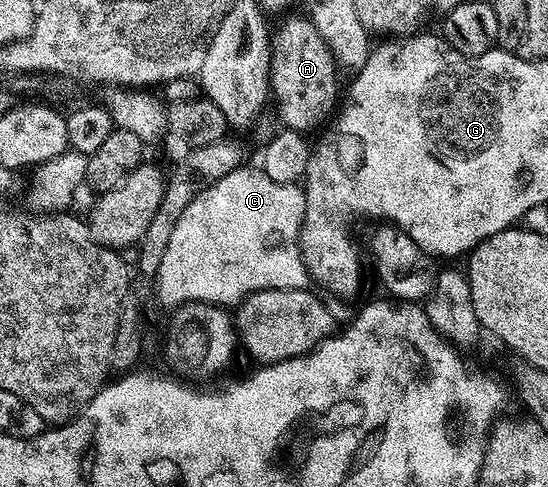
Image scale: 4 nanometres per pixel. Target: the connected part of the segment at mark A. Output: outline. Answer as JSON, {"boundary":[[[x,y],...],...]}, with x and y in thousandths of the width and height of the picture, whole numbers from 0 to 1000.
{"boundary":[[[564,37],[527,41],[507,66],[504,60],[495,82],[491,162],[518,261],[558,275],[569,273],[569,263],[584,265],[609,236],[619,214],[615,152],[619,138],[606,107]]]}

